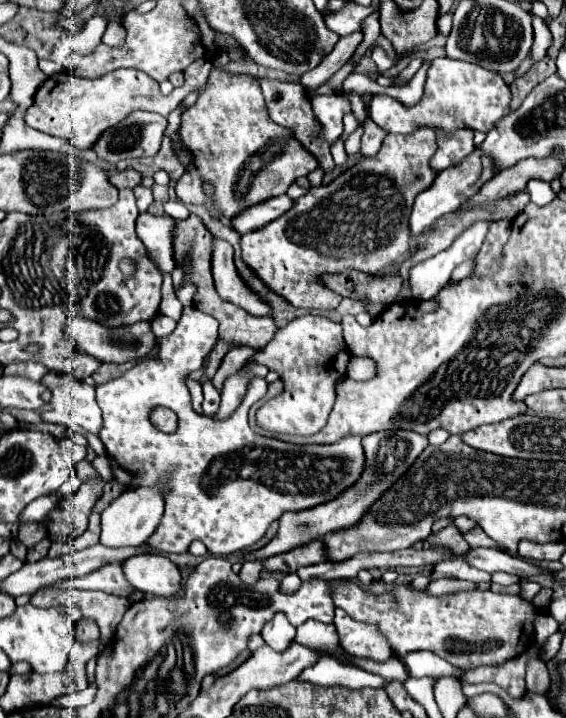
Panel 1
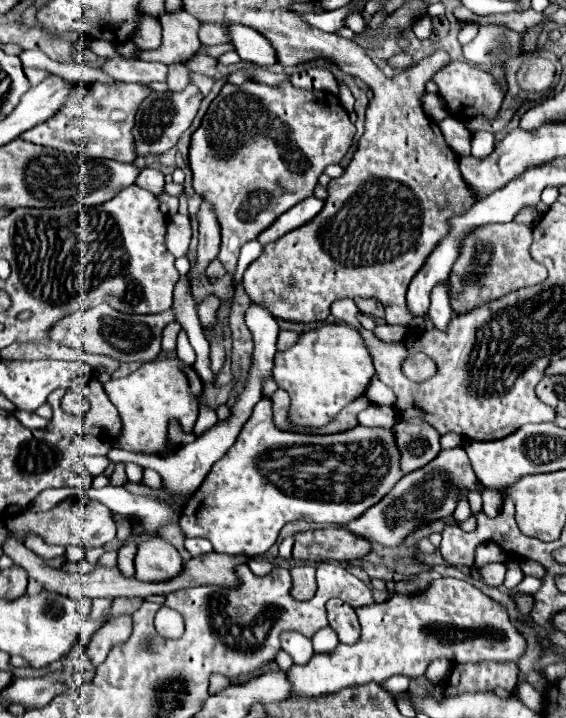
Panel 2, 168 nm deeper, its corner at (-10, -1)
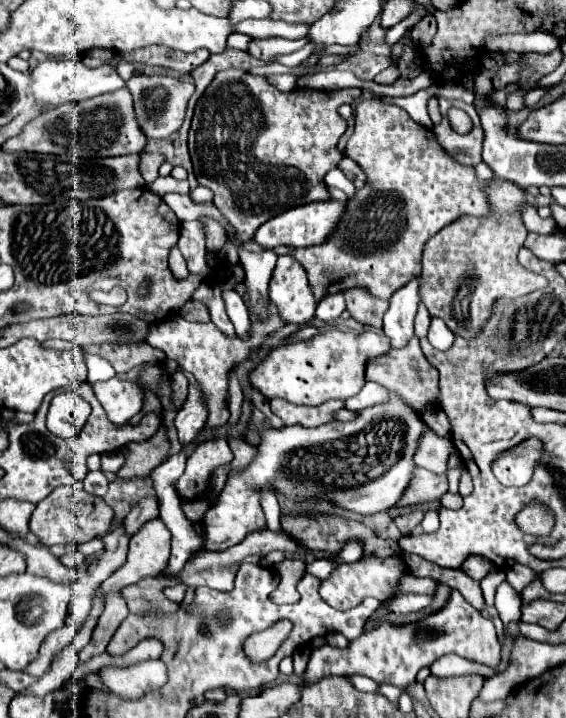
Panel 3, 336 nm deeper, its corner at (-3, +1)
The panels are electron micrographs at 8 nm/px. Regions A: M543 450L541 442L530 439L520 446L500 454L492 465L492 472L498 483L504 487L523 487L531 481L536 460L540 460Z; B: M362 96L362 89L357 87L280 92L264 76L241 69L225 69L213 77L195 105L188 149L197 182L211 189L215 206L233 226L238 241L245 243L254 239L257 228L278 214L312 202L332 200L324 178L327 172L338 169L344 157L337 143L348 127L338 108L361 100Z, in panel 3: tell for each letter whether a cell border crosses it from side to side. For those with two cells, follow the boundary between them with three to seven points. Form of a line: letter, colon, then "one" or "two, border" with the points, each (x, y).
A: one
B: one

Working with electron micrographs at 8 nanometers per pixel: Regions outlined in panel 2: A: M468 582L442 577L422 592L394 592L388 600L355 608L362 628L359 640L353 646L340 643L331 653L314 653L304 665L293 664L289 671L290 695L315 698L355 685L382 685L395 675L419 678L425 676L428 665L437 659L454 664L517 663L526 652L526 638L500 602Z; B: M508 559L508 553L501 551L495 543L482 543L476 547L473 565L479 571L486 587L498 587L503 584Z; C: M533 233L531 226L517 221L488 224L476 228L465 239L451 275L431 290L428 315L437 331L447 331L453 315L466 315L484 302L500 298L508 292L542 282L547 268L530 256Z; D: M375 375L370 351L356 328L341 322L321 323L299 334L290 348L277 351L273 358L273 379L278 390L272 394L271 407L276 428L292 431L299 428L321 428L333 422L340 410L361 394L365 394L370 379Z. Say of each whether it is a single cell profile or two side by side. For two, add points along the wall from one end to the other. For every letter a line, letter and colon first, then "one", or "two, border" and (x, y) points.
A: one
B: two, border (506, 561), (492, 561), (477, 569)
C: two, border (449, 277), (449, 304), (455, 314)
D: two, border (278, 387), (281, 387), (289, 395), (290, 403), (287, 419), (295, 426)

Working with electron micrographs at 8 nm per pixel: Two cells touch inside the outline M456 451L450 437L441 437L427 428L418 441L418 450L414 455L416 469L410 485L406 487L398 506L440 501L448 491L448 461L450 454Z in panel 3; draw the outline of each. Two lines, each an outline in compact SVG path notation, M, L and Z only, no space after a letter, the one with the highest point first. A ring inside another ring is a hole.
M427 428L418 441L418 450L414 455L416 467L424 468L437 475L447 473L450 454L456 451L450 437L441 437Z
M416 467L410 485L406 487L402 500L398 506L420 504L431 501L440 501L440 498L448 491L448 480L446 473L437 475L424 468Z

